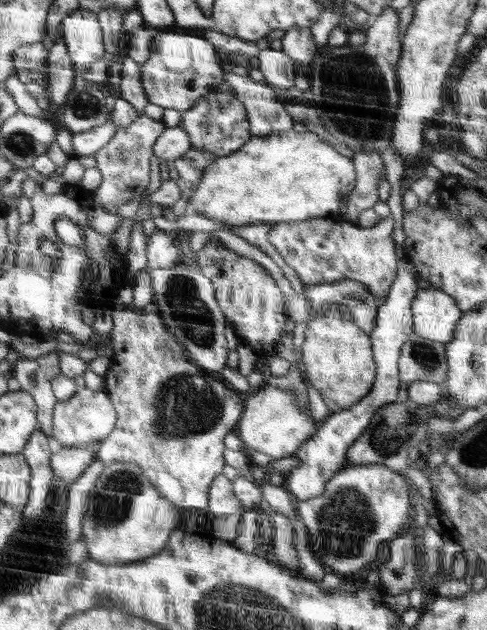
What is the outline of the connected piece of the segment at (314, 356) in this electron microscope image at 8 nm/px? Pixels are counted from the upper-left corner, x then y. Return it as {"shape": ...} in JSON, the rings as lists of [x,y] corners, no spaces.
{"shape":[[[345,311],[332,316],[318,315],[306,325],[301,347],[302,359],[310,383],[320,393],[329,413],[335,414],[351,408],[371,390],[375,381],[376,364],[369,334],[352,323]]]}

